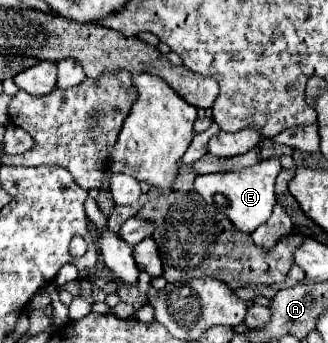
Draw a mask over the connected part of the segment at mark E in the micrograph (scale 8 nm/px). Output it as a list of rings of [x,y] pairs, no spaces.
[[[278,158],[272,160],[262,160],[256,166],[244,168],[240,172],[222,172],[222,174],[204,174],[198,176],[194,182],[194,190],[208,202],[208,204],[216,204],[220,200],[226,202],[226,216],[230,218],[230,222],[246,234],[252,234],[258,226],[262,226],[270,214],[272,208],[276,206],[276,194],[274,194],[274,182],[276,176],[280,174],[282,164]]]

